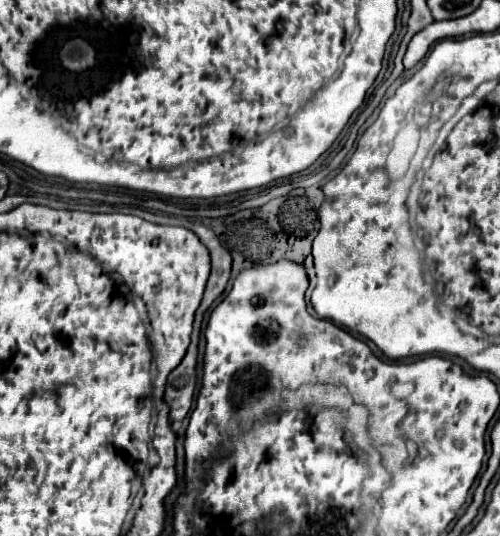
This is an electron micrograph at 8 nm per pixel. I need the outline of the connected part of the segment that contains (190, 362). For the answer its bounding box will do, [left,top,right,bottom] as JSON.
[164,329,198,421]

